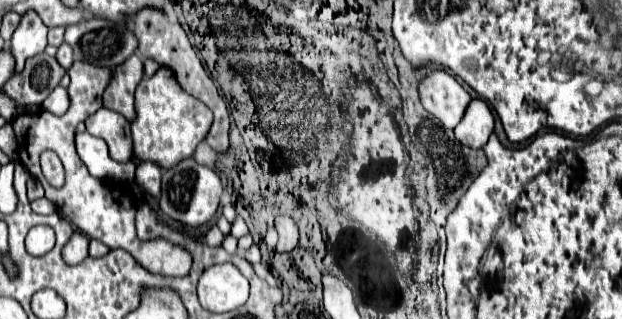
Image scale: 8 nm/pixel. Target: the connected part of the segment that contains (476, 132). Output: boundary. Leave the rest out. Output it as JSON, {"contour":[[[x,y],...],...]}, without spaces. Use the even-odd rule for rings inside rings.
{"contour":[[[472,99],[462,123],[454,129],[456,139],[472,149],[482,149],[494,131],[494,115],[482,99]]]}

